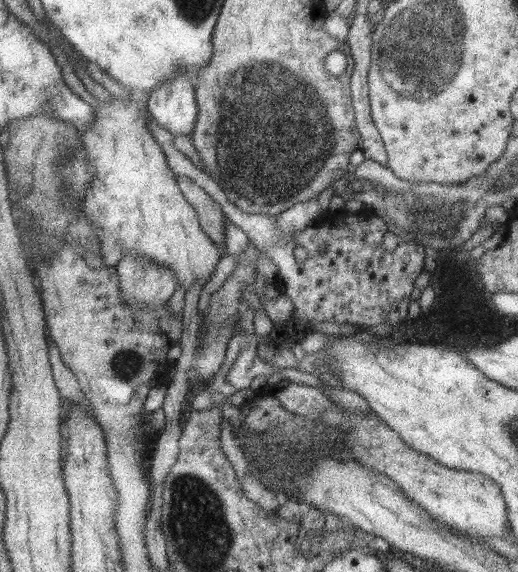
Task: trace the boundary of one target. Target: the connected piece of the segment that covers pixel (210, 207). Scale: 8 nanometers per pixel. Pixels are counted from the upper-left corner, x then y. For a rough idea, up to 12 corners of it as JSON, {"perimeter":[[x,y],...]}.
{"perimeter":[[176,174],[201,227],[225,256],[222,207],[189,177]]}

